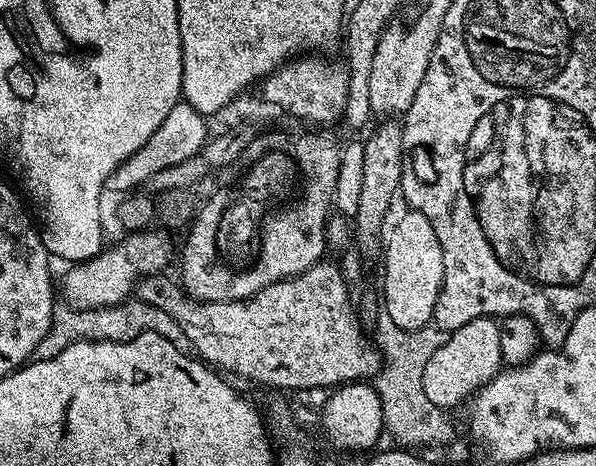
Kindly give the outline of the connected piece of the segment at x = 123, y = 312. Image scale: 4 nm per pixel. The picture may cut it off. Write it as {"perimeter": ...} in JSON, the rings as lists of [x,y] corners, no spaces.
{"perimeter":[[[128,299],[121,302],[120,305],[110,305],[109,307],[97,307],[96,309],[72,309],[66,303],[56,304],[55,317],[51,321],[49,331],[41,343],[37,343],[34,356],[38,360],[53,359],[78,341],[128,341],[142,333],[156,333],[169,343],[183,347],[187,345],[185,335],[181,327],[161,307],[153,307],[149,303],[138,299]]]}

